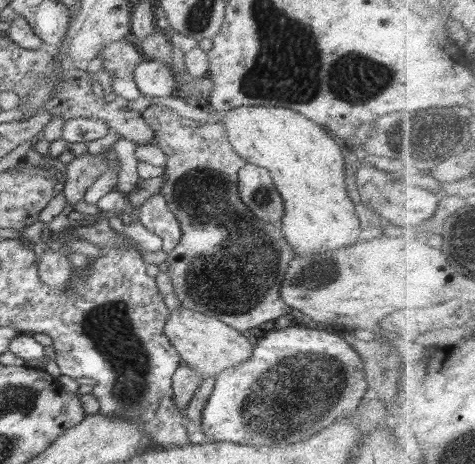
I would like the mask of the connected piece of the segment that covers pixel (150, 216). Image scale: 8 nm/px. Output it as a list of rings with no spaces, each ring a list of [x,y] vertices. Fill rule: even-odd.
[[[152,194],[138,209],[140,223],[163,240],[162,247],[168,254],[179,245],[182,235],[180,222],[169,208],[165,197]]]

